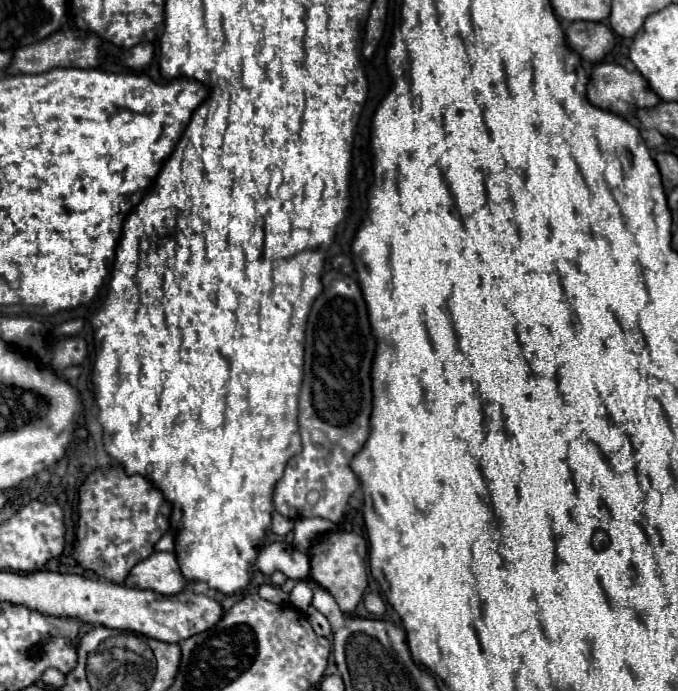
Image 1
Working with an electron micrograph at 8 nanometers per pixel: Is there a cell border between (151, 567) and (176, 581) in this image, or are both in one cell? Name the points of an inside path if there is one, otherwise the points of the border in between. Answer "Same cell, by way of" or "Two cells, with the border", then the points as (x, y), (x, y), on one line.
Same cell, by way of (150, 568), (163, 576)

